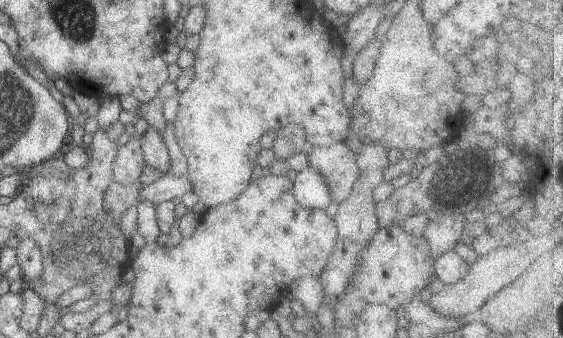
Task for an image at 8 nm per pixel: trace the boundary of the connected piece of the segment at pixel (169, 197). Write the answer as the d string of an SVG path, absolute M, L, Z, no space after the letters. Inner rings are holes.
M168 172L155 178L150 184L141 186L137 194L138 201L157 205L160 201L172 201L191 190L190 181L185 175L173 177Z

